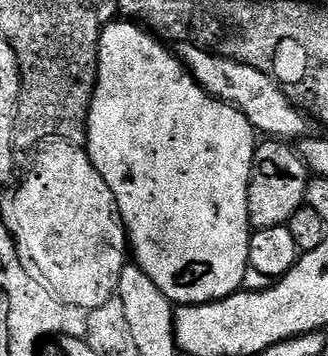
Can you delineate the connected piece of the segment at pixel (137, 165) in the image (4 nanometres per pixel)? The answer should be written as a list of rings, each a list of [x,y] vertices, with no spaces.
[[[118,21],[102,28],[99,33],[99,76],[95,82],[93,101],[87,118],[87,142],[85,150],[93,161],[97,173],[105,177],[105,185],[113,189],[113,197],[119,206],[119,218],[127,228],[129,251],[134,262],[147,274],[161,289],[165,298],[175,305],[198,305],[200,303],[213,303],[220,299],[228,299],[243,286],[243,278],[248,266],[267,275],[272,279],[279,279],[286,275],[295,266],[299,252],[296,242],[287,227],[258,228],[253,233],[251,218],[249,217],[249,177],[251,166],[257,146],[257,132],[249,120],[229,103],[222,103],[214,99],[184,67],[178,54],[162,39],[151,34],[146,27],[134,21]]]

